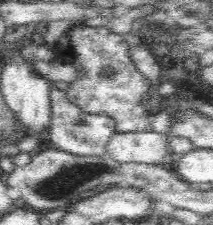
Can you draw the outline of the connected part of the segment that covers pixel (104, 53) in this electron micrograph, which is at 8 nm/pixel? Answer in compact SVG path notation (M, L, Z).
M75 25L59 36L55 60L77 69L77 78L69 82L68 99L93 114L106 114L116 122L116 132L149 132L151 116L143 105L150 83L135 67L130 48L119 35L109 29Z

